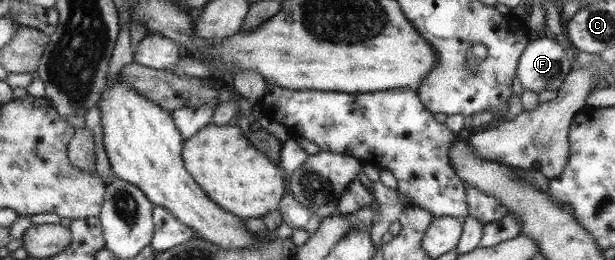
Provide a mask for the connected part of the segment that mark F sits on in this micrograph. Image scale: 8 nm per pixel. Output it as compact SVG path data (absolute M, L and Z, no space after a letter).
M544 34L528 44L519 59L516 79L523 91L557 90L574 69L554 36Z

